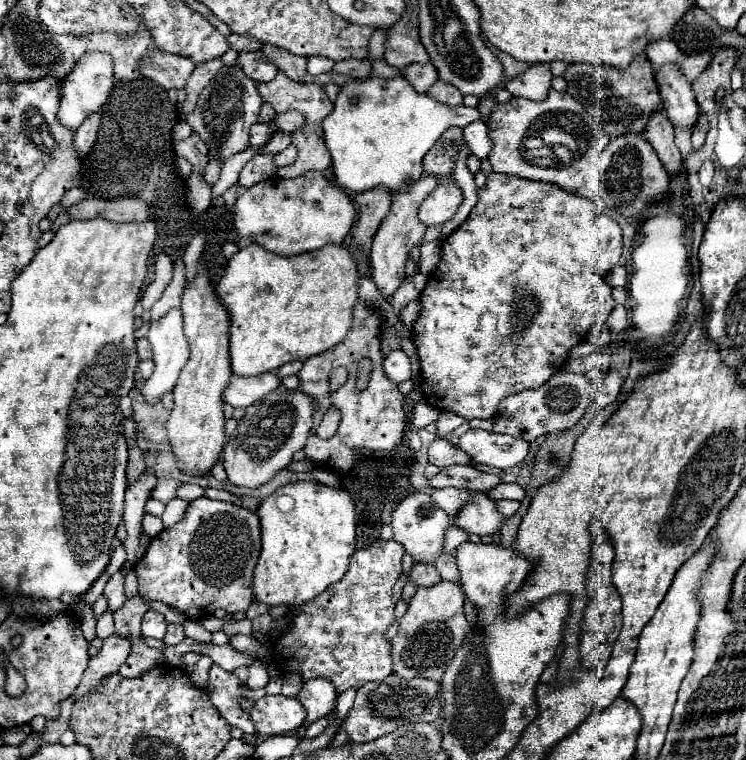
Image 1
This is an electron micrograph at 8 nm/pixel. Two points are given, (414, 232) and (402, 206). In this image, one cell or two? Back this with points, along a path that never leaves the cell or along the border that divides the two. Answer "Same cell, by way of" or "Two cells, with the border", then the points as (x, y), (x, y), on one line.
Same cell, by way of (415, 231)

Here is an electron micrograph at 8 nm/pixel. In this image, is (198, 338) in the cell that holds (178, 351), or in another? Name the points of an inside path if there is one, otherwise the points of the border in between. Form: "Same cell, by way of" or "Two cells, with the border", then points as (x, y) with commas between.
Two cells, with the border (172, 393), (173, 389), (177, 386), (181, 371), (190, 359), (190, 349), (184, 334), (184, 319), (182, 318), (180, 308)

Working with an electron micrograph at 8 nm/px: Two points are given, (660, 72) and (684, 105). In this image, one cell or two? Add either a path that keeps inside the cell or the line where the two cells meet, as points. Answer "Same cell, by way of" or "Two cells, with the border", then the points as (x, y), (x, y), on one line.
Same cell, by way of (682, 92)

